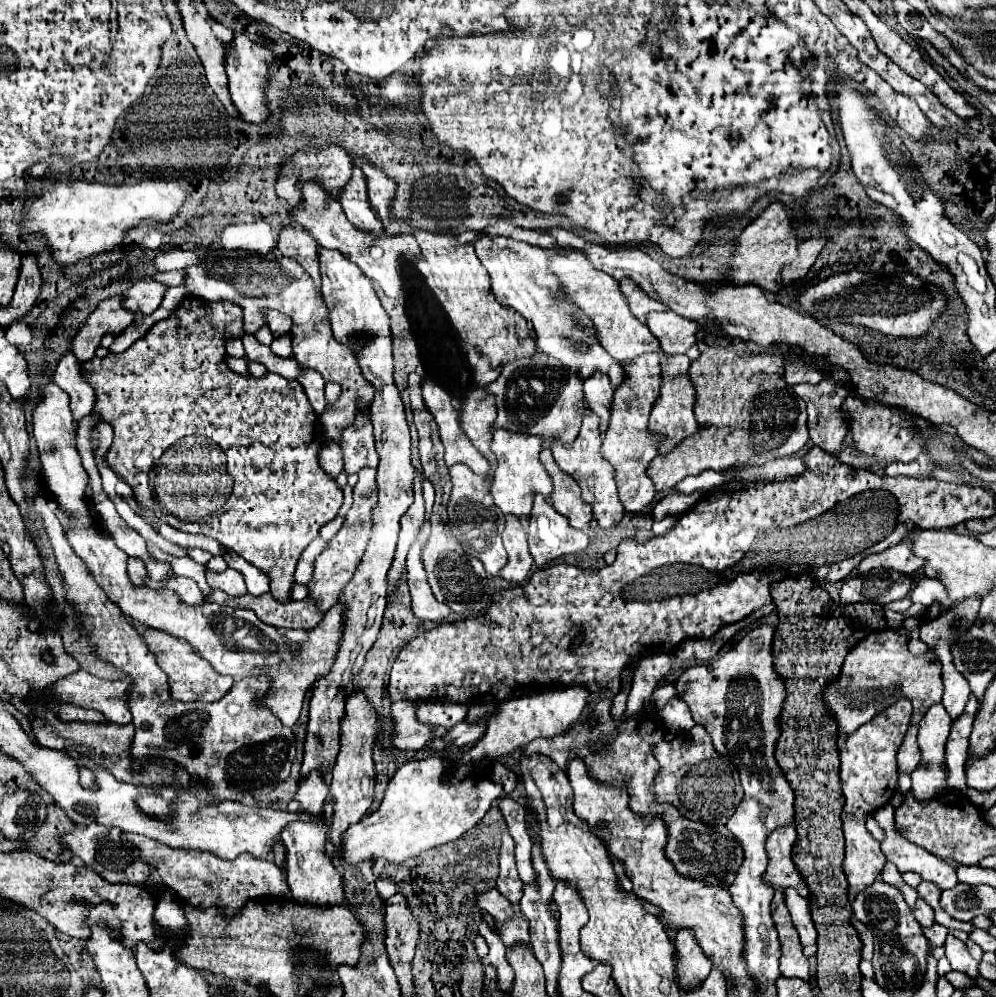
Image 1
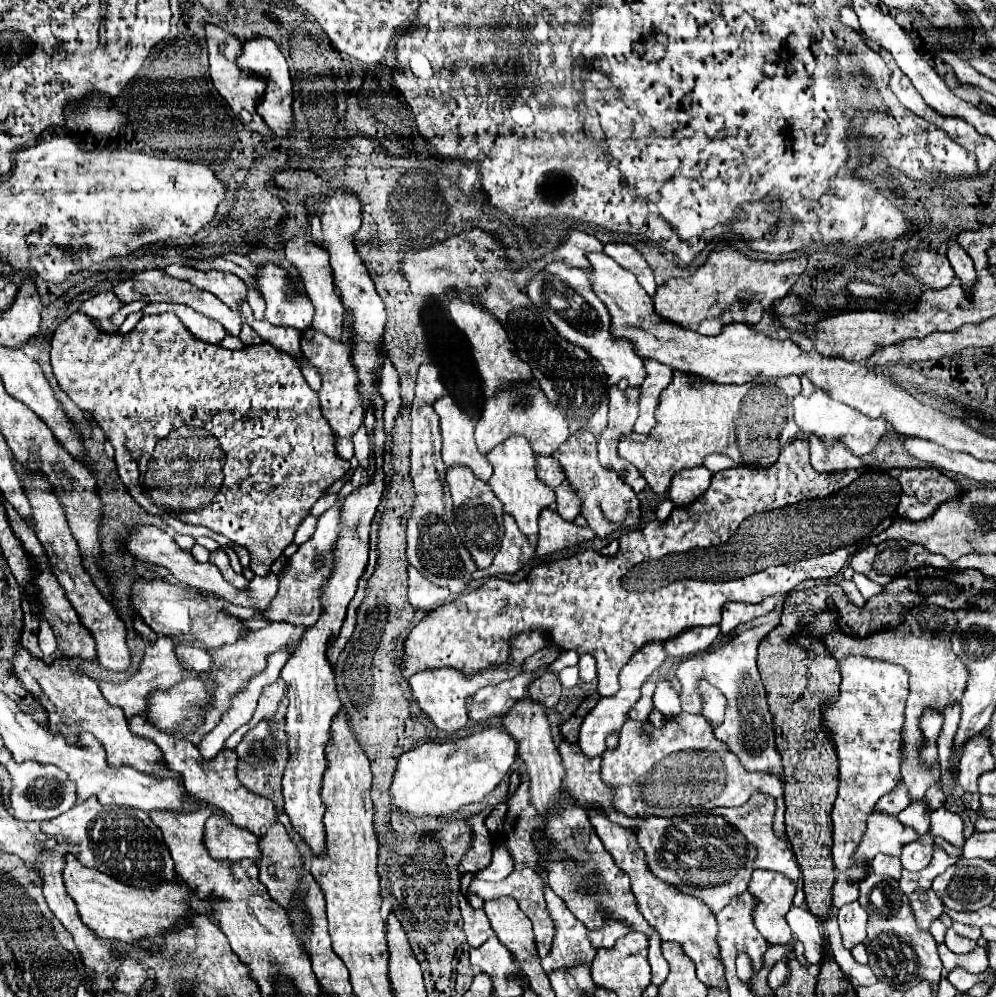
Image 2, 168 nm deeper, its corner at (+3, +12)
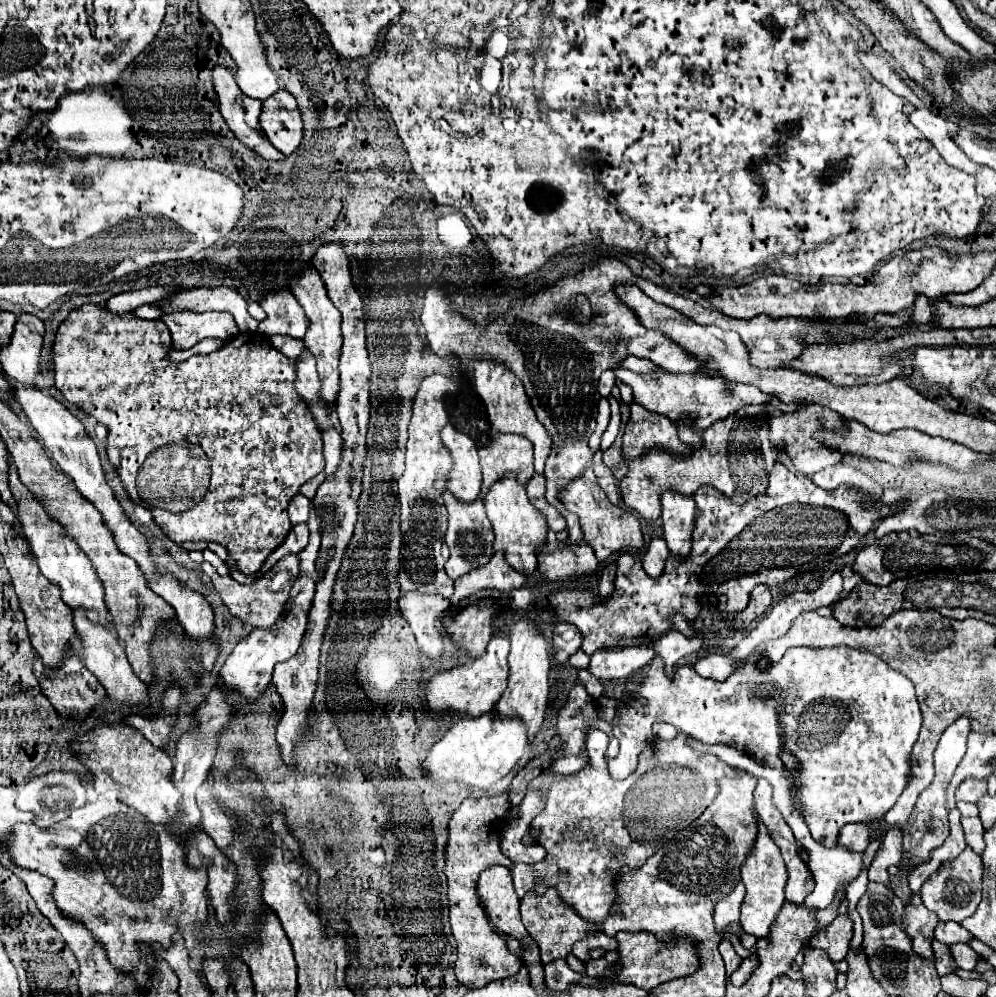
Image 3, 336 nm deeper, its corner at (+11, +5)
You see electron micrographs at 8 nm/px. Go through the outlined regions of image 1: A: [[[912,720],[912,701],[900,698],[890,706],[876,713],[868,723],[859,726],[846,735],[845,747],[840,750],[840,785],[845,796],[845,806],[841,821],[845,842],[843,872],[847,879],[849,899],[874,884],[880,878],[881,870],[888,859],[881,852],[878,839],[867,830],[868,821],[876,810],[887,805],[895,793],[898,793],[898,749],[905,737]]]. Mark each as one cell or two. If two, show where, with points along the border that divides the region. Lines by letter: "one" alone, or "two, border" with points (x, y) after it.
A: one

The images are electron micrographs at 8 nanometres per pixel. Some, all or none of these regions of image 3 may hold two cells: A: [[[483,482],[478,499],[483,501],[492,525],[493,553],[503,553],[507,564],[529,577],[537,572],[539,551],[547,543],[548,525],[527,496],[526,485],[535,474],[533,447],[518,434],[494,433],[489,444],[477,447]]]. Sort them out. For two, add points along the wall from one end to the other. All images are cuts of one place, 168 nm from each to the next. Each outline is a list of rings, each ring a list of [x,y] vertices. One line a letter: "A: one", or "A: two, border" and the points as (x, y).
A: two, border (525, 485), (509, 472), (488, 488), (483, 500)

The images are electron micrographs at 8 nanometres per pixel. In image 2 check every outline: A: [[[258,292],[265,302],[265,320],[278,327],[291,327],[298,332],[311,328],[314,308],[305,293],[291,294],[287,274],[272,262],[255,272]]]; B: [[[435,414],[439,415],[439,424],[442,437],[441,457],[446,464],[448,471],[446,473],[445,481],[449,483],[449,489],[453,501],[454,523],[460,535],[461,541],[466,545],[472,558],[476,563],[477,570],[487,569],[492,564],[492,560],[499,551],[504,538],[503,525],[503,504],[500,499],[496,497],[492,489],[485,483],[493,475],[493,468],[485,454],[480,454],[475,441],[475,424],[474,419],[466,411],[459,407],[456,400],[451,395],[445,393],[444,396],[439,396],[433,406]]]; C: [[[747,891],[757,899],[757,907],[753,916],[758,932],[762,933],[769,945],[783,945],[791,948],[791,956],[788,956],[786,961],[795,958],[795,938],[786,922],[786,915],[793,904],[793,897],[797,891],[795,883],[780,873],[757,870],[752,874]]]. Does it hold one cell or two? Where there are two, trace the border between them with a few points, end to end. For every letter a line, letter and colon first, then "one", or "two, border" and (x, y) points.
A: one
B: two, border (447, 466), (462, 464), (484, 482)
C: one

